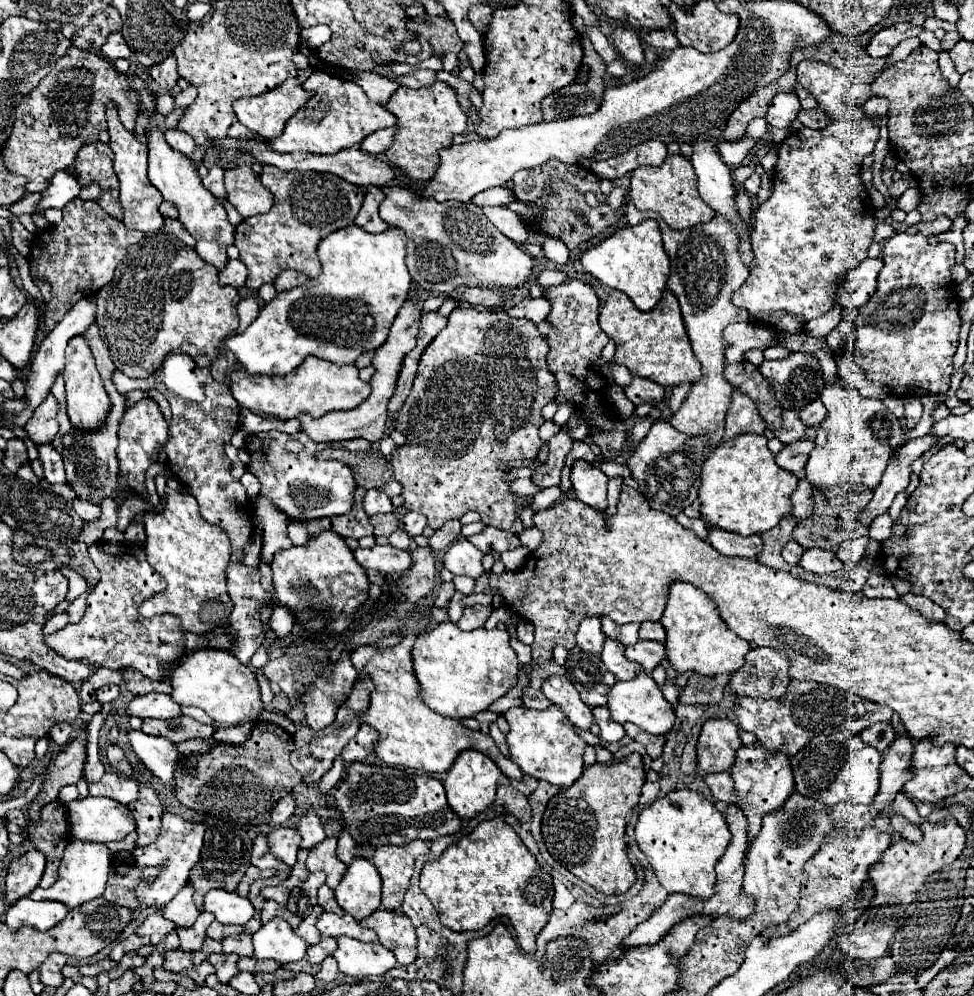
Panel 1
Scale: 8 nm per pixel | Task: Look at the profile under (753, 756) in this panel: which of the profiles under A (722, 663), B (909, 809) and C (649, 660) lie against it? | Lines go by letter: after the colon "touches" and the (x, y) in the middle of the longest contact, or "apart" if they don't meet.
A: apart
B: apart
C: apart

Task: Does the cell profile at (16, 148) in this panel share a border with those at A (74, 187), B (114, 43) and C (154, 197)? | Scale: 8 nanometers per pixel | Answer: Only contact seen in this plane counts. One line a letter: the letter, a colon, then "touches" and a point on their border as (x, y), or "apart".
A: touches (52, 177)
B: touches (105, 56)
C: touches (118, 118)

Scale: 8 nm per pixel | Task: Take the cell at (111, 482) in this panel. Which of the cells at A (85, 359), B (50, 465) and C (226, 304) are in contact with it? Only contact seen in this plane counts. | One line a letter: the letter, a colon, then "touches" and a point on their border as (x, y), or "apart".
A: touches (102, 384)
B: touches (64, 468)
C: touches (106, 346)

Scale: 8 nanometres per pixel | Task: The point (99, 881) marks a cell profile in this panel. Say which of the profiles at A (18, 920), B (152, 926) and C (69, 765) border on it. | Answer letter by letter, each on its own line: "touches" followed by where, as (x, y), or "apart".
A: touches (50, 900)
B: apart
C: apart

